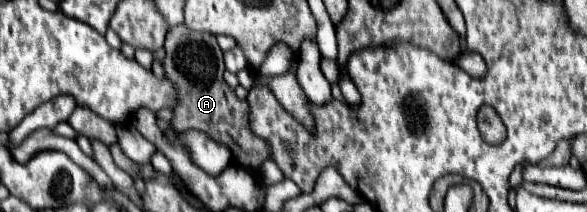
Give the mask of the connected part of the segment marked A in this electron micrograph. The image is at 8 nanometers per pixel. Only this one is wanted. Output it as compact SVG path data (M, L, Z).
M186 26L170 28L166 34L166 56L162 60L164 74L176 86L176 106L172 108L172 128L176 132L200 130L208 138L226 146L232 152L234 164L246 170L252 178L262 180L260 166L272 158L270 144L250 130L250 106L240 102L234 90L224 82L224 58L222 50L214 38L208 38L208 44L194 44L192 30Z

